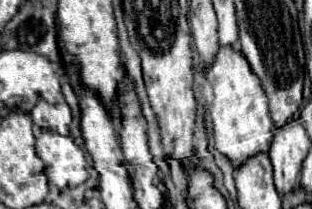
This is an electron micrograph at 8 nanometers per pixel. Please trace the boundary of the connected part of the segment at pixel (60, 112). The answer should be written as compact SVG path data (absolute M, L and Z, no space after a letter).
M40 99L31 110L30 116L35 125L51 132L57 132L61 136L69 136L69 124L71 124L71 110L67 104L47 104Z

